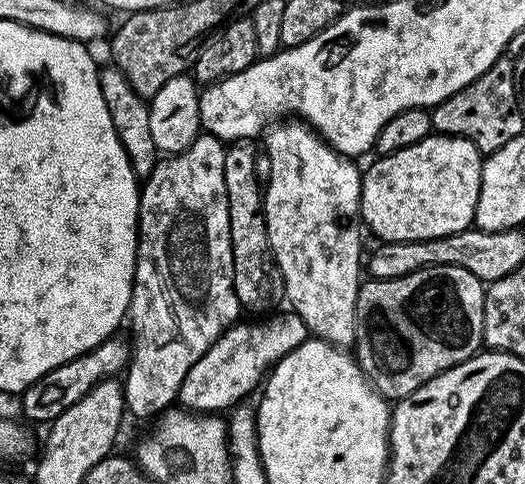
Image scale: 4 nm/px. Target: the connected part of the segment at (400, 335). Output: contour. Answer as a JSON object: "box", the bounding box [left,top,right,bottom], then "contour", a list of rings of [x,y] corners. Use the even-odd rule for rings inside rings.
{"box":[354,265,485,399],"contour":[[[431,265],[425,269],[414,271],[410,275],[402,275],[398,279],[386,279],[385,281],[365,280],[358,291],[358,303],[356,304],[356,343],[354,356],[364,376],[372,383],[373,389],[385,399],[399,399],[418,391],[432,377],[437,377],[442,371],[462,363],[466,359],[475,357],[481,352],[484,345],[484,328],[482,327],[482,315],[484,314],[485,282],[480,281],[470,271],[453,265]]]}

